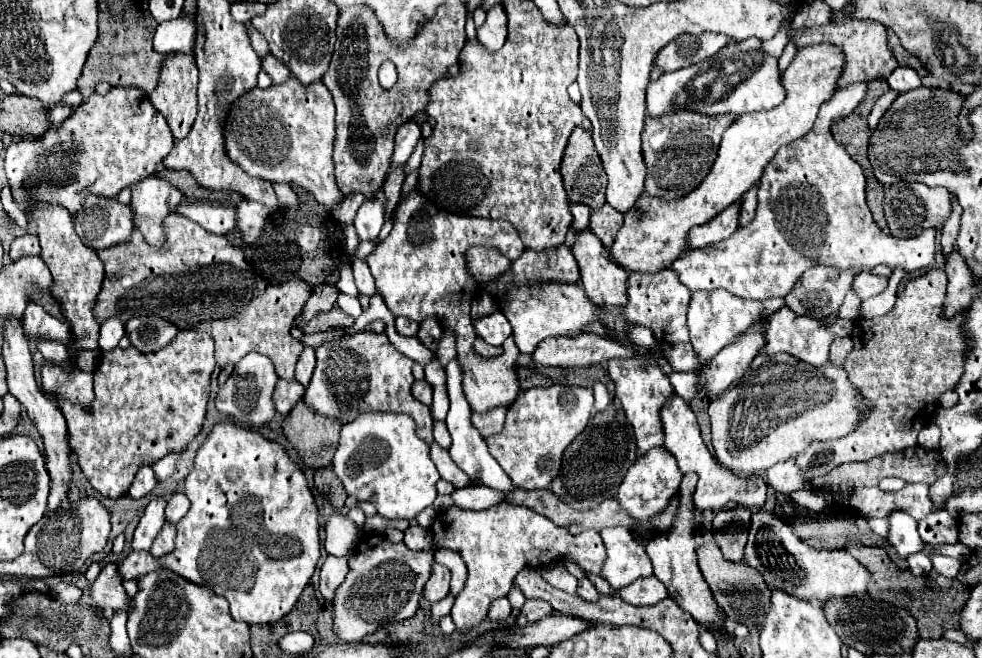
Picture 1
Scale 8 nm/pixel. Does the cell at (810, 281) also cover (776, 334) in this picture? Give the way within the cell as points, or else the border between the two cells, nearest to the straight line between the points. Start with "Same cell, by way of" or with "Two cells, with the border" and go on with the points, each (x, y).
Two cells, with the border (786, 305), (791, 310), (794, 310), (798, 315), (812, 316), (813, 318), (822, 321)

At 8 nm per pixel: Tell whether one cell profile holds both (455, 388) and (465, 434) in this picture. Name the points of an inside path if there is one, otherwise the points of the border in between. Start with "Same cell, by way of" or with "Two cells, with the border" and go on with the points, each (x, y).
Same cell, by way of (460, 411)

